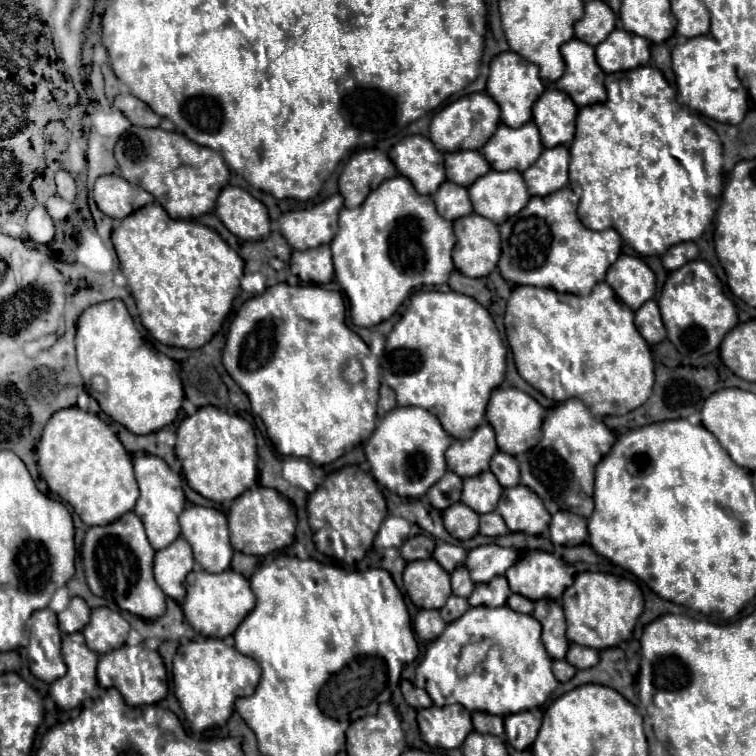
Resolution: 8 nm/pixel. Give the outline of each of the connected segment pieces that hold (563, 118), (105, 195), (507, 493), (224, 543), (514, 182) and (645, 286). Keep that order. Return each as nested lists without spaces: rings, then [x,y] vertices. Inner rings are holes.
[[[548,88],[534,104],[534,124],[540,130],[542,144],[546,148],[572,144],[576,114],[578,106],[570,100],[570,96],[566,96],[566,92]]]
[[[116,174],[100,176],[94,184],[92,194],[98,208],[104,214],[120,220],[136,212],[138,208],[154,202],[154,196],[150,196],[150,192],[126,182],[122,176],[116,176]]]
[[[522,484],[504,490],[502,500],[498,502],[498,512],[512,532],[542,534],[550,524],[550,514],[538,494]]]
[[[188,506],[180,514],[180,528],[194,550],[194,560],[206,572],[224,572],[230,568],[234,550],[222,512],[206,506]]]
[[[490,170],[486,176],[478,178],[468,192],[474,212],[494,220],[496,224],[502,224],[510,216],[518,214],[530,200],[520,172]]]
[[[620,256],[612,266],[610,266],[610,272],[606,274],[606,282],[614,288],[616,296],[626,304],[630,306],[634,312],[646,302],[646,300],[652,300],[654,298],[654,292],[656,292],[656,274],[650,270],[650,266],[636,258],[636,256]]]

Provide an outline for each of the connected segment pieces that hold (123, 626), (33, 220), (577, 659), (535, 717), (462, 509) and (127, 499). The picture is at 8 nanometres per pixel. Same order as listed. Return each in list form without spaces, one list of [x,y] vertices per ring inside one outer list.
[[[100,606],[94,608],[90,614],[90,622],[82,630],[86,638],[86,646],[94,648],[98,654],[106,654],[114,648],[120,648],[126,644],[130,632],[130,624],[114,610]]]
[[[34,206],[28,212],[28,234],[40,244],[48,244],[54,238],[54,222],[44,206]]]
[[[570,644],[568,654],[566,654],[566,660],[568,660],[572,666],[584,670],[584,668],[592,668],[592,666],[596,666],[598,660],[600,660],[600,656],[598,656],[598,650],[594,650],[594,648],[586,648],[586,646],[578,646],[578,644]]]
[[[518,712],[514,716],[504,716],[504,732],[510,746],[516,750],[528,750],[538,734],[538,728],[542,724],[540,714],[536,712]]]
[[[462,502],[452,504],[442,512],[446,530],[456,540],[468,540],[478,532],[478,514],[472,508],[466,508]]]
[[[78,406],[58,410],[56,414],[52,414],[48,424],[44,426],[42,438],[36,446],[36,454],[38,454],[40,474],[48,482],[50,492],[54,492],[62,500],[66,500],[86,526],[110,524],[110,522],[118,520],[118,516],[122,516],[134,508],[134,504],[138,500],[138,484],[134,480],[132,458],[124,450],[118,436],[110,430],[110,426],[104,420],[100,420],[96,414],[84,412]]]

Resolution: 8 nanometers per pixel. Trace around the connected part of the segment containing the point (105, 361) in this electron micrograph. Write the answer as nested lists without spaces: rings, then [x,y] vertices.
[[[108,300],[86,308],[76,330],[78,370],[86,390],[98,400],[102,412],[132,434],[150,434],[172,424],[184,400],[178,364],[156,352],[140,336],[122,300]]]

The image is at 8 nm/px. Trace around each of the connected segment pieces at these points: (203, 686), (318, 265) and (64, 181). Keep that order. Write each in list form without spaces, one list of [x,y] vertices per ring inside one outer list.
[[[198,636],[196,640],[190,640],[178,648],[174,656],[172,678],[174,692],[186,714],[186,720],[192,732],[198,734],[206,728],[226,724],[234,712],[234,700],[254,692],[260,680],[260,668],[254,658],[238,652],[234,646],[224,644],[224,640]]]
[[[326,244],[304,250],[304,252],[292,252],[290,260],[290,270],[296,274],[302,282],[312,282],[312,284],[328,284],[334,276],[334,266],[332,266],[332,256],[330,248]]]
[[[66,170],[56,172],[56,186],[58,186],[58,196],[62,196],[64,200],[72,202],[72,200],[76,198],[76,184],[74,184],[74,178],[72,178]]]

